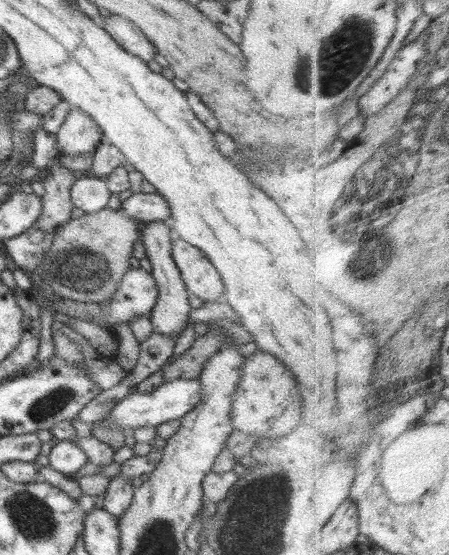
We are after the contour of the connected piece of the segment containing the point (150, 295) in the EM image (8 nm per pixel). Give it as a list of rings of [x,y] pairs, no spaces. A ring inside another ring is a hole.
[[[129,268],[122,276],[120,285],[112,296],[110,305],[102,310],[102,319],[86,319],[95,325],[103,321],[109,328],[103,328],[116,336],[116,325],[120,323],[130,324],[133,315],[149,316],[151,310],[157,304],[158,288],[153,275],[142,268]]]

